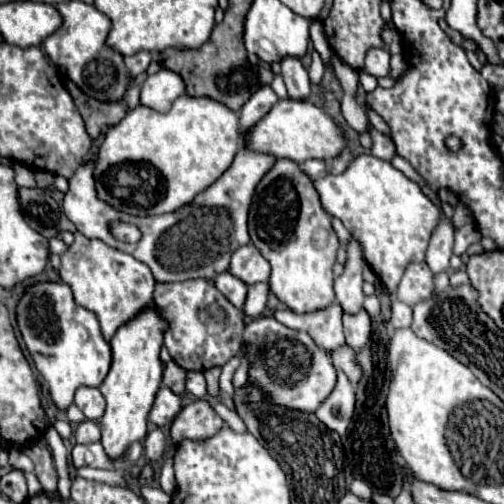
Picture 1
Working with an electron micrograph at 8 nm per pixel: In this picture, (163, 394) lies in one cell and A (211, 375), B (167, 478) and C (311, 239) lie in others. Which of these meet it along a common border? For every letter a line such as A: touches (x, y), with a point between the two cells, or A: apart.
A: apart
B: apart
C: apart

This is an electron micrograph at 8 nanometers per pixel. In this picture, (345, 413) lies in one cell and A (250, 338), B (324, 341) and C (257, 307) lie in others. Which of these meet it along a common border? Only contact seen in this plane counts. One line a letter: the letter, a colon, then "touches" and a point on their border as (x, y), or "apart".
A: touches (329, 392)
B: apart
C: apart

